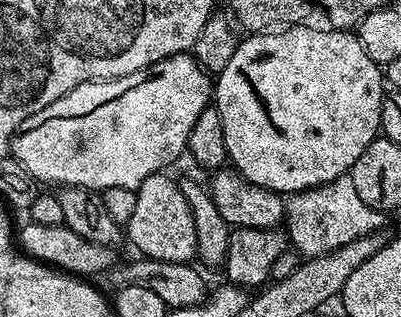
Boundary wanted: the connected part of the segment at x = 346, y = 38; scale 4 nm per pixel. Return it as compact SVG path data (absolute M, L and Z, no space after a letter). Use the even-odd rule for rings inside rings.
M286 26L281 30L267 30L261 34L247 35L239 43L236 54L232 54L232 62L228 62L228 66L224 66L224 70L217 73L216 83L212 88L212 104L220 114L220 126L224 126L226 159L232 165L233 171L258 188L267 188L269 192L279 194L293 194L330 184L336 178L349 173L356 158L360 158L360 154L364 154L364 150L368 150L368 146L373 140L379 139L382 126L380 110L382 109L383 95L383 69L376 62L372 62L372 58L368 58L368 54L364 54L364 46L360 46L358 37L353 31L327 30L321 26Z

